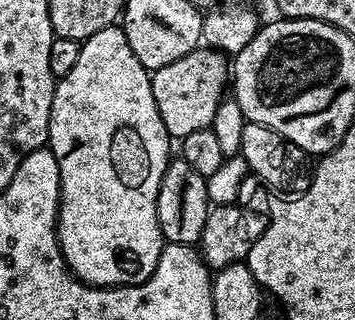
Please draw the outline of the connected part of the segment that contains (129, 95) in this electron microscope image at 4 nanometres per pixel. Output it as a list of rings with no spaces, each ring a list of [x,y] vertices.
[[[123,28],[103,29],[98,31],[98,35],[90,35],[90,39],[82,42],[78,51],[78,63],[74,63],[70,75],[57,80],[56,94],[50,111],[47,144],[47,148],[52,150],[54,159],[58,159],[60,172],[60,215],[56,218],[56,237],[60,241],[60,254],[64,256],[68,270],[78,280],[85,281],[88,285],[111,287],[113,285],[137,285],[150,279],[150,275],[154,275],[158,267],[158,259],[166,244],[158,223],[158,187],[162,183],[162,175],[170,160],[168,144],[170,144],[170,138],[162,123],[162,115],[158,115],[158,107],[154,103],[149,70],[145,69],[144,64],[136,58],[134,51],[130,51],[130,43],[126,39]]]

